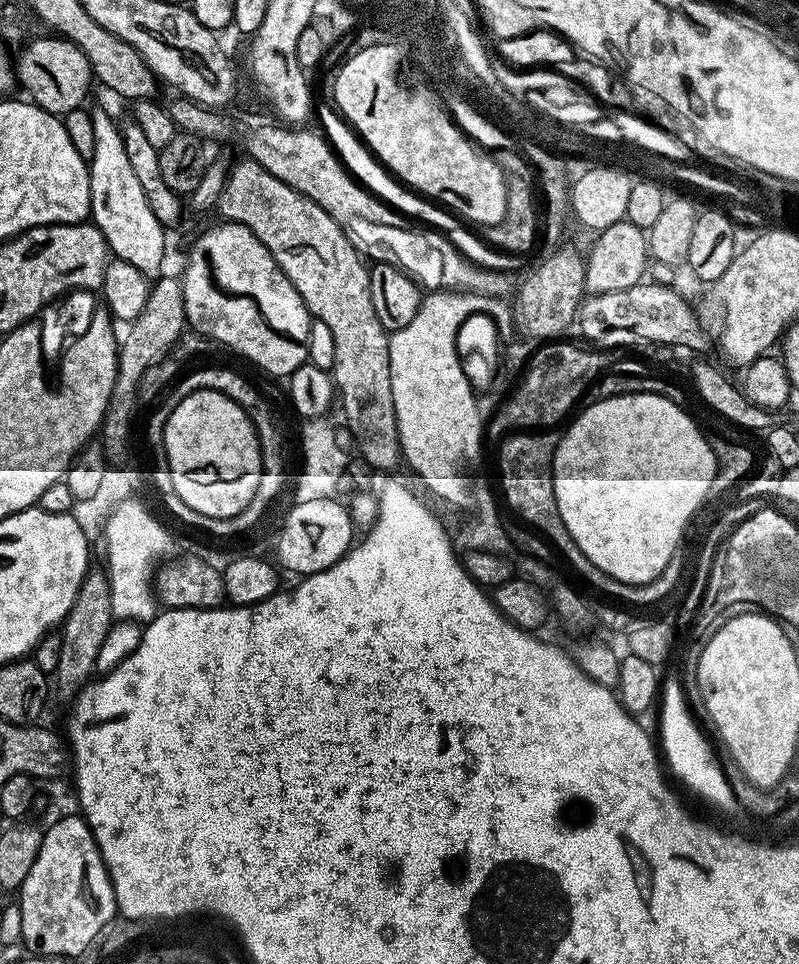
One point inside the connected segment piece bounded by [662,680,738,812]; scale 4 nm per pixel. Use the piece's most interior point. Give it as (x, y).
(687, 750)

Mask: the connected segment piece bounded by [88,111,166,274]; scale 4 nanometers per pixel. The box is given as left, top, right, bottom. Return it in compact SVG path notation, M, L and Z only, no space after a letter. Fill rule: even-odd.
M93 111L91 115L94 124L94 154L88 161L91 223L102 233L115 259L125 260L145 274L159 273L164 260L165 225L154 218L154 210L150 210L150 202L146 202L146 194L142 194L142 185L126 154L121 125L116 125L108 112Z

